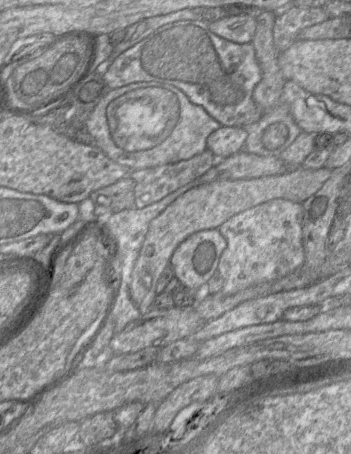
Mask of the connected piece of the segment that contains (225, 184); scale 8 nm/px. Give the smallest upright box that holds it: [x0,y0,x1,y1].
[130,166,331,314]

